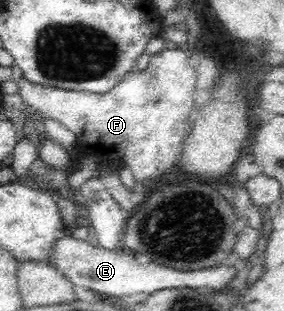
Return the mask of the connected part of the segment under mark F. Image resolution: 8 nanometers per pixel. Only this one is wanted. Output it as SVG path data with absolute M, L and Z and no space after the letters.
M167 45L165 49L152 54L146 70L134 69L128 72L119 84L116 84L105 94L93 94L86 91L62 91L60 88L42 87L31 84L24 78L18 82L19 94L22 100L37 110L37 115L50 118L66 126L74 134L74 146L76 154L70 155L66 169L56 169L46 163L41 157L36 157L18 181L31 186L43 186L47 190L58 191L69 184L78 162L86 158L95 158L101 168L107 164L116 164L118 170L128 168L134 176L134 181L144 178L156 178L165 170L168 170L177 162L176 156L180 149L180 143L185 140L184 129L187 128L190 113L194 108L194 95L196 92L197 73L192 64L188 62L188 53L177 46Z

